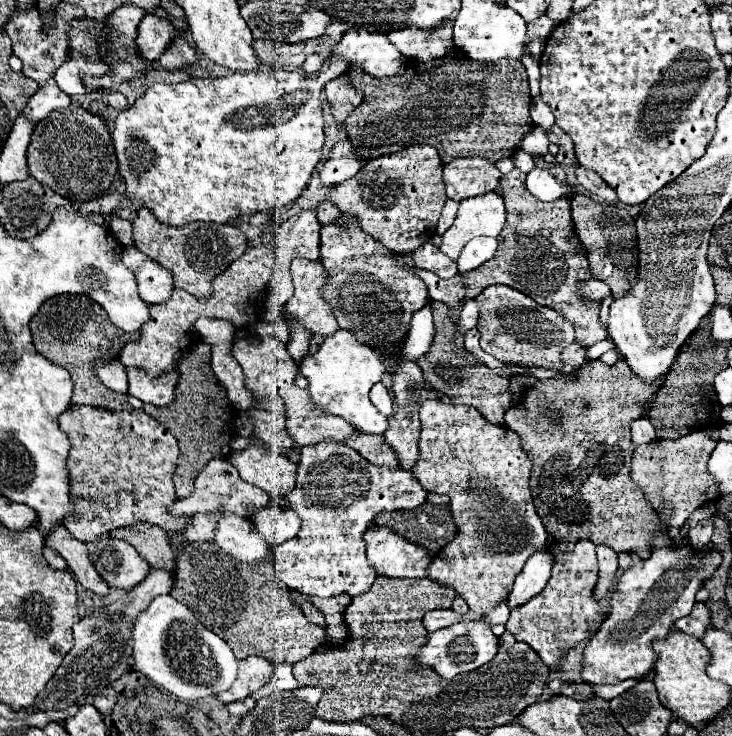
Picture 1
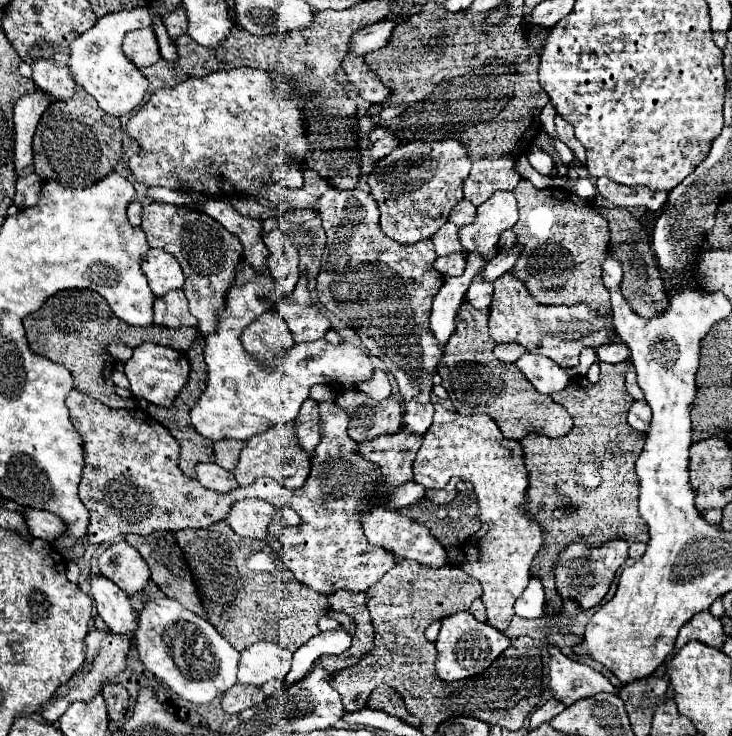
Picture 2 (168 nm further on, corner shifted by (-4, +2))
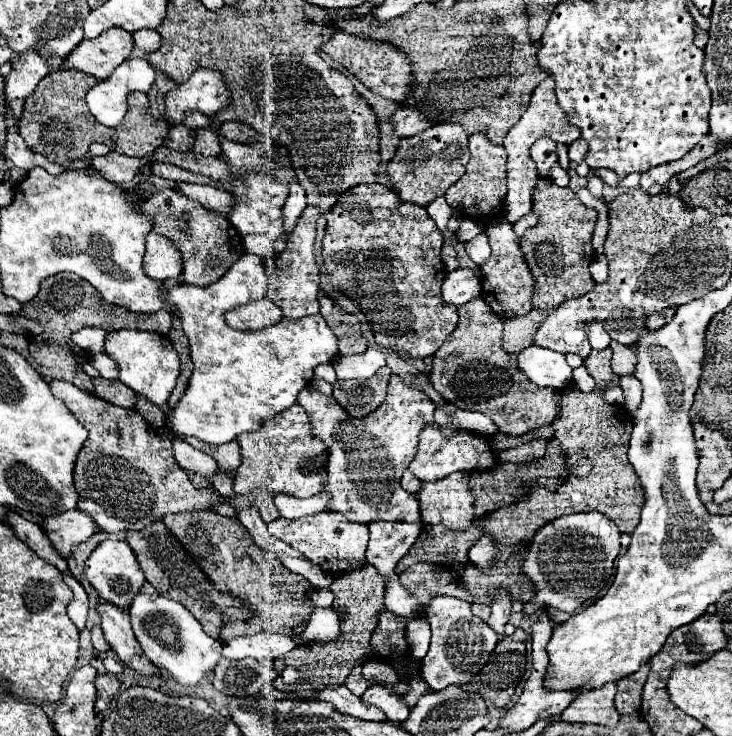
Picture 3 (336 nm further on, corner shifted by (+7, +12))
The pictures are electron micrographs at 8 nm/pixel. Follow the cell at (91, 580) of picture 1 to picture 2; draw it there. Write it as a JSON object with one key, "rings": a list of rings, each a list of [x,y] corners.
{"rings":[[[89,574],[89,580],[91,580],[91,596],[105,624],[117,634],[135,632],[137,612],[131,608],[125,592],[101,574]]]}

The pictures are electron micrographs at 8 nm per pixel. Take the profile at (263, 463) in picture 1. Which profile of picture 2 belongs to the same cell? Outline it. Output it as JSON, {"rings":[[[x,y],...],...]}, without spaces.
{"rings":[[[293,422],[271,426],[265,432],[255,434],[255,438],[251,438],[245,444],[245,448],[241,450],[241,458],[239,458],[233,474],[235,474],[237,482],[239,482],[239,486],[247,486],[259,476],[269,476],[269,478],[277,480],[285,488],[303,486],[303,482],[305,482],[305,478],[309,474],[309,454],[303,452],[297,446],[295,434],[293,434]]]}

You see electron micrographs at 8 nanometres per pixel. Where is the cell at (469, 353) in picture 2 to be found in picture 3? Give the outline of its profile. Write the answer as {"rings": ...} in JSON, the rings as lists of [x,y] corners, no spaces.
{"rings":[[[482,296],[468,304],[470,308],[460,312],[458,328],[432,358],[434,370],[430,380],[434,390],[460,410],[486,414],[504,434],[522,436],[552,424],[556,418],[554,388],[540,388],[520,372],[518,356],[512,356],[502,348],[504,320],[488,308]]]}

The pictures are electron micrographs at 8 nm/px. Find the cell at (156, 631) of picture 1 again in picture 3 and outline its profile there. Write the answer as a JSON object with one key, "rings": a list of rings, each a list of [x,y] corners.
{"rings":[[[140,592],[128,612],[134,636],[140,642],[144,654],[152,660],[152,664],[166,670],[176,682],[184,686],[198,684],[206,672],[214,670],[222,656],[222,642],[204,634],[200,622],[180,602]]]}

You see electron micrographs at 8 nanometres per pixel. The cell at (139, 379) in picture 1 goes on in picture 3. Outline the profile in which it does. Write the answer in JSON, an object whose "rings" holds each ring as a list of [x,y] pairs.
{"rings":[[[114,330],[108,332],[104,352],[120,366],[120,382],[132,388],[136,394],[146,396],[152,404],[164,406],[180,376],[180,360],[172,342],[164,334],[144,330]]]}

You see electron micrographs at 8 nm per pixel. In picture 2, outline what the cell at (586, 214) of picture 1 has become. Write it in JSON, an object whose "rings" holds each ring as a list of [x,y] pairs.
{"rings":[[[603,208],[601,216],[609,222],[607,250],[623,266],[623,284],[621,284],[623,298],[641,316],[651,316],[651,314],[657,314],[659,310],[667,310],[667,296],[663,290],[663,280],[659,278],[659,268],[653,258],[649,234],[647,230],[643,230],[643,224],[625,208]]]}

